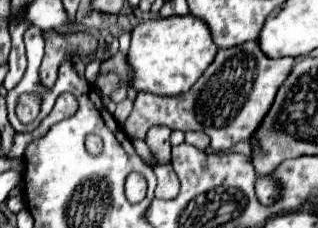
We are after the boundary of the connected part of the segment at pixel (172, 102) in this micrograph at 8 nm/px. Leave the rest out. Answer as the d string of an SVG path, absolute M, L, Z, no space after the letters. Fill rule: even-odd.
M256 39L236 47L220 49L214 63L188 93L176 97L162 97L148 91L138 93L134 113L130 113L130 117L126 119L124 131L130 137L144 137L152 125L166 125L180 131L202 129L210 137L214 151L228 151L236 143L252 139L252 135L268 115L274 97L292 67L292 57L266 57Z

